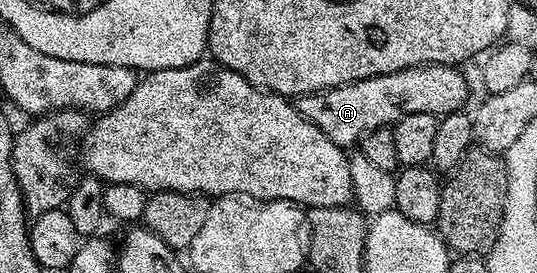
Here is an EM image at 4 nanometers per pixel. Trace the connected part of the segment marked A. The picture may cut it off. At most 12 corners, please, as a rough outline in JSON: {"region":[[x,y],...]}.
{"region":[[412,66],[302,94],[327,140],[353,148],[404,114],[458,113],[457,66]]}

